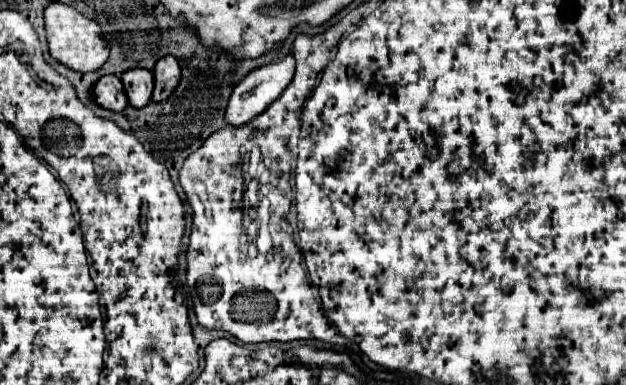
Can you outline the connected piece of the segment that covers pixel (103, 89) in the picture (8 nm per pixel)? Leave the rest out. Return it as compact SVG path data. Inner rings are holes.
M115 75L101 77L93 87L93 97L95 97L95 103L99 107L109 109L109 111L119 113L127 107L127 97L125 97L125 91L123 91L123 83Z

